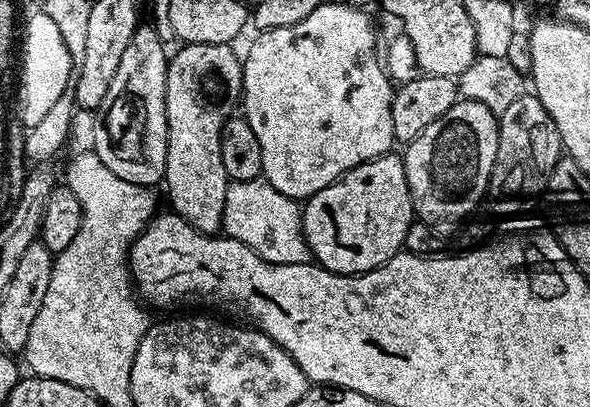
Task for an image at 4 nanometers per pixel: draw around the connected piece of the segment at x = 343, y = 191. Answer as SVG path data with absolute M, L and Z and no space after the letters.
M391 151L385 153L383 157L372 159L363 165L357 165L352 171L348 171L340 180L335 181L334 184L324 187L324 191L316 191L316 195L305 198L304 204L301 206L302 210L302 227L303 235L308 248L311 251L313 260L321 265L323 269L332 271L333 273L367 273L376 267L380 267L384 263L388 263L388 259L392 259L397 253L403 252L406 236L410 230L410 226L415 224L416 214L414 212L414 204L412 203L412 195L408 191L408 179L404 175L404 163L401 156L397 152Z

